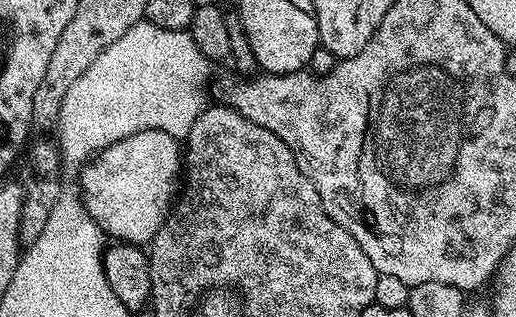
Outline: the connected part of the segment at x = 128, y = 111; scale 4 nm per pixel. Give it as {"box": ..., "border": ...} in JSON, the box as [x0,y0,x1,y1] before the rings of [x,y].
{"box":[57,19,212,166],"border":[[[146,19],[129,27],[129,31],[125,31],[125,35],[117,39],[117,43],[109,43],[109,47],[105,47],[105,51],[101,51],[101,55],[97,55],[92,65],[67,88],[57,118],[57,144],[64,166],[82,166],[94,154],[137,131],[156,129],[177,139],[185,139],[189,131],[193,131],[193,122],[203,114],[203,93],[205,97],[205,86],[212,76],[211,68],[212,62],[199,50],[197,43],[193,43],[190,32],[162,29]]]}

